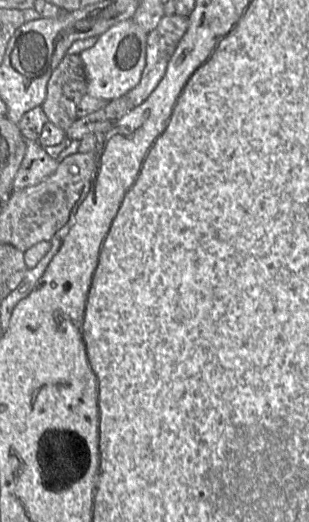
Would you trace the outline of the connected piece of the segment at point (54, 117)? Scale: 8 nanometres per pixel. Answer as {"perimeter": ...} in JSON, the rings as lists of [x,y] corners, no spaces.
{"perimeter":[[[66,54],[47,83],[47,94],[41,107],[48,121],[66,132],[78,119],[77,109],[85,95],[87,95],[87,78],[83,61],[78,54]]]}

